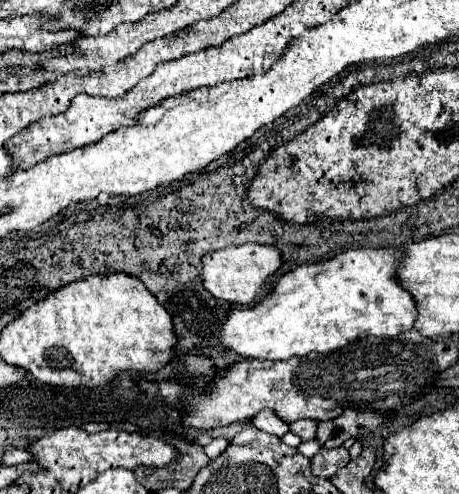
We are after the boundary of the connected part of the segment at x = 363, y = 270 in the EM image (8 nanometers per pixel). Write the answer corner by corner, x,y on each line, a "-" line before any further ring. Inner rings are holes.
362,248
362,250
344,250
338,256
316,262
302,264
278,280
272,282
272,290
250,308
234,308
226,314
220,326
220,344
242,358
258,360
290,360
294,356
306,356
310,352
326,354
346,346
352,340
366,336
394,338
400,332
412,328
416,320
416,304
406,290
398,286
398,280
392,278
398,266
400,252
396,248

